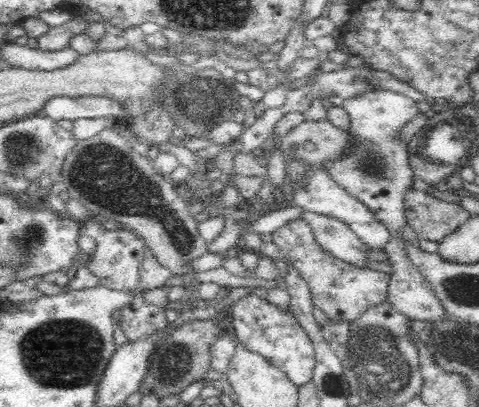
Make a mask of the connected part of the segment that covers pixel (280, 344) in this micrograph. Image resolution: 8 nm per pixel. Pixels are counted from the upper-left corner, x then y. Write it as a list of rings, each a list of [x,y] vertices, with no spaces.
[[[250,294],[235,302],[232,312],[233,327],[229,329],[236,331],[235,340],[244,343],[252,351],[262,353],[294,386],[300,387],[311,382],[315,366],[314,345],[298,321],[280,311],[278,305]]]

